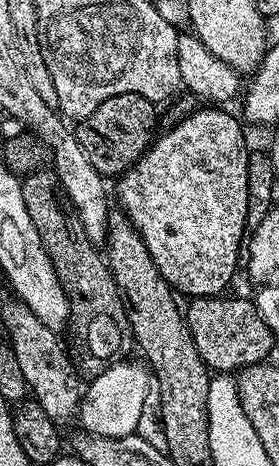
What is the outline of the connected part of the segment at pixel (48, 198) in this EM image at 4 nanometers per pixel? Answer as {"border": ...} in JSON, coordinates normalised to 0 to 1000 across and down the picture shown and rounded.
{"border":[[[194,365],[122,367],[79,378],[75,391],[90,448],[104,448],[104,468],[118,472],[133,500],[147,500],[147,526],[161,526],[176,560],[190,560],[190,577],[204,577],[204,603],[219,603],[219,620],[233,620],[240,631],[254,663],[247,706],[297,736],[283,745],[283,770],[276,762],[287,798],[315,811],[341,811],[376,788],[369,762],[427,766],[444,760],[437,753],[455,736],[462,745],[470,700],[441,661],[441,639],[358,532],[319,517],[290,483],[290,466],[276,466],[262,440],[240,429],[233,406]]]}

